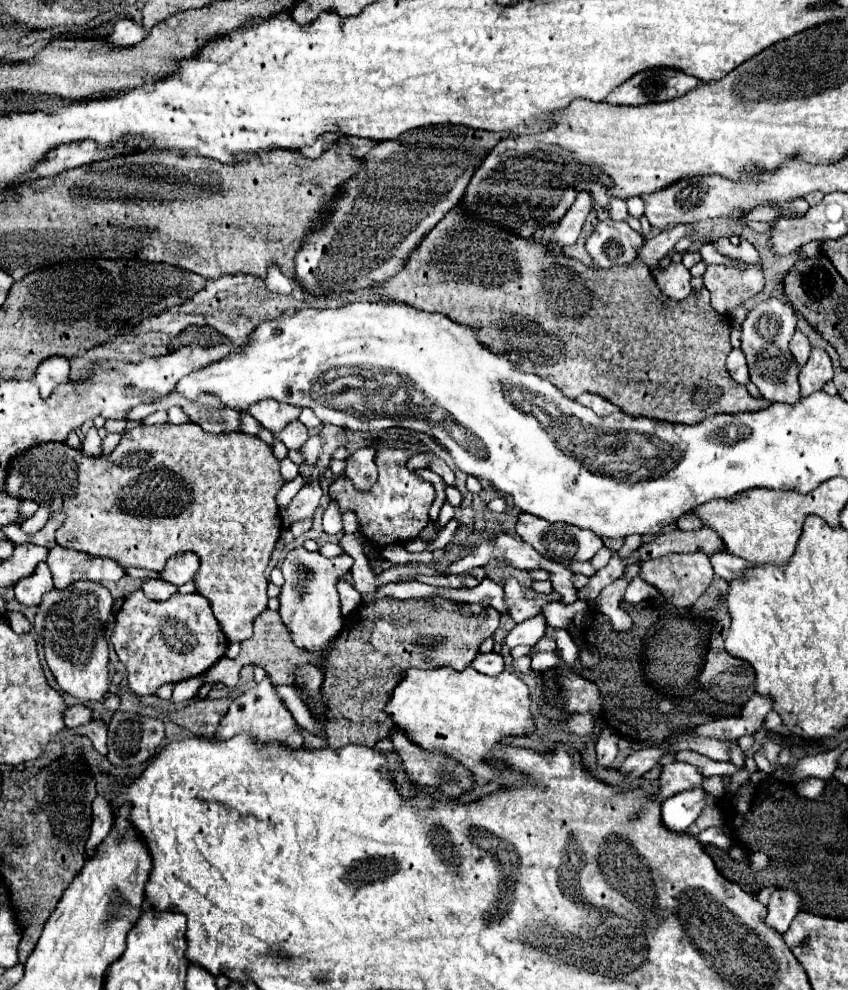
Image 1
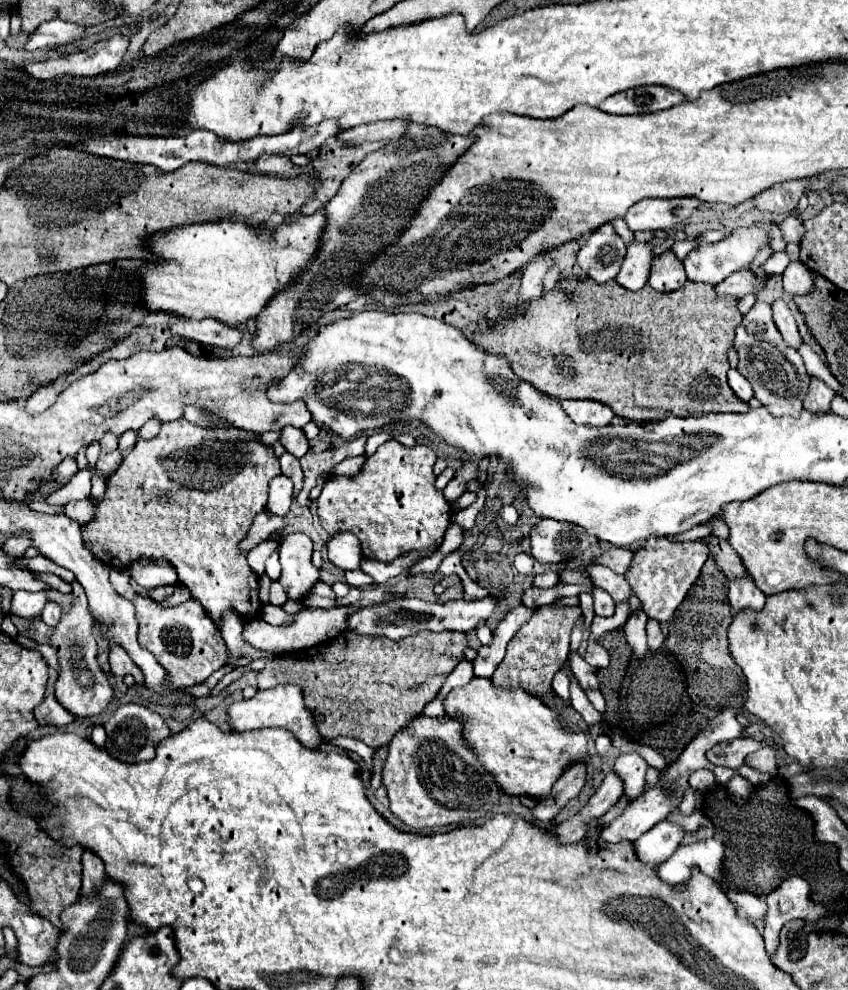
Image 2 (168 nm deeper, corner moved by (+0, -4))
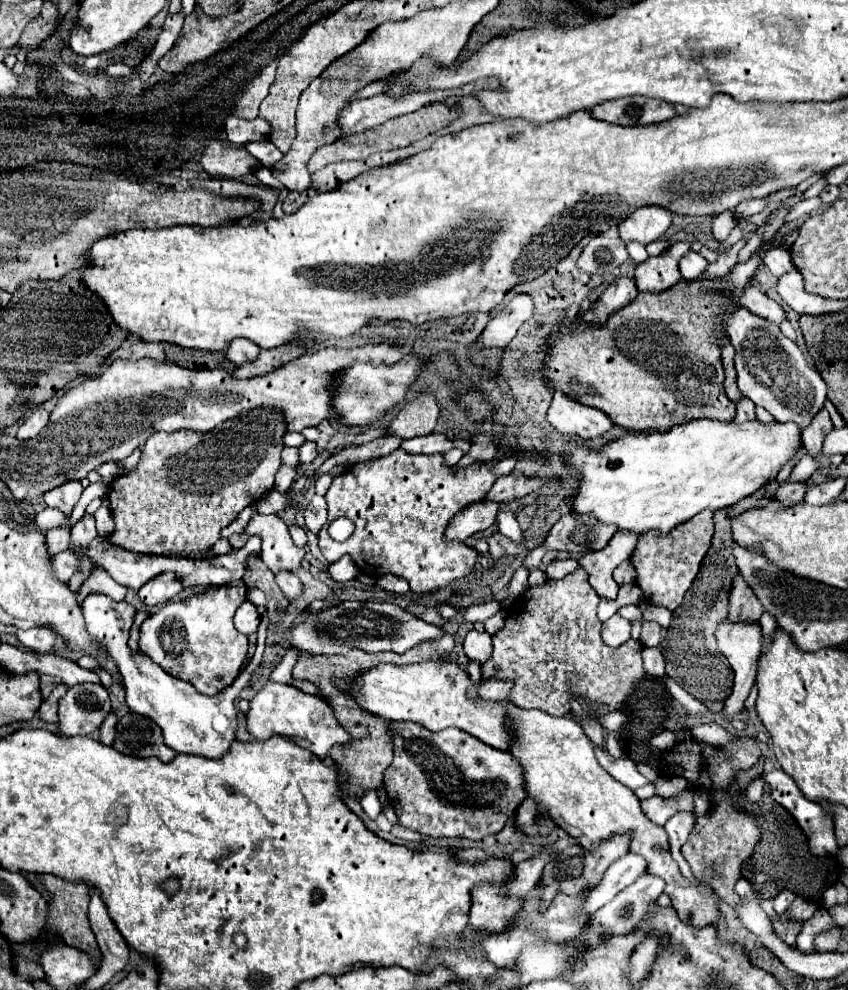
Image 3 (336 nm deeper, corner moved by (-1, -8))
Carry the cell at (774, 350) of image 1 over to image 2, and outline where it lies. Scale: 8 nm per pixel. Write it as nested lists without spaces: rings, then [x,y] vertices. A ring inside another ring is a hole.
[[[756,302],[752,310],[744,316],[742,324],[736,328],[734,348],[738,352],[738,372],[750,380],[754,388],[754,398],[768,408],[774,416],[800,416],[802,400],[808,392],[808,372],[794,348],[788,348],[772,320],[772,308],[766,302]]]

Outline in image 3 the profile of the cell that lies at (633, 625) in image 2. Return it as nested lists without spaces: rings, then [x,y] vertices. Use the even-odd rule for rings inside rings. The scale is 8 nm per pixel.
[[[615,614],[607,622],[603,622],[603,626],[601,626],[601,640],[607,646],[617,648],[617,646],[621,646],[623,642],[627,642],[631,638],[629,632],[631,632],[631,622],[621,618],[619,614]]]

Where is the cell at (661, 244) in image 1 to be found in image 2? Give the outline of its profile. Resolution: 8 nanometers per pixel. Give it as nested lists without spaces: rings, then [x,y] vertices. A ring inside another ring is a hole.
[[[630,242],[627,245],[626,258],[624,264],[616,276],[618,284],[622,284],[624,288],[636,292],[640,288],[644,288],[644,284],[648,282],[648,272],[654,260],[654,244],[652,242]]]

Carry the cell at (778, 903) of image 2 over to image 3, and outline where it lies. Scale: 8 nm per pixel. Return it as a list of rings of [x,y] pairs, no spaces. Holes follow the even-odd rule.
[[[783,890],[783,892],[779,892],[777,896],[775,896],[775,912],[785,912],[787,908],[789,908],[789,904],[795,900],[795,894],[793,892],[789,892],[789,890]]]

